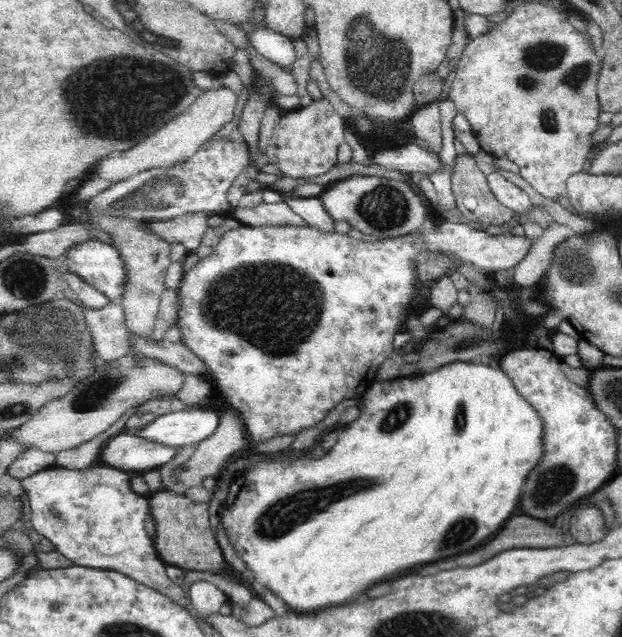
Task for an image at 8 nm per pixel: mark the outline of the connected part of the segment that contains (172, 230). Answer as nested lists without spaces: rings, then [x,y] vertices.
[[[196,210],[196,212],[184,212],[167,221],[153,222],[151,225],[157,232],[166,237],[168,243],[174,240],[179,241],[186,247],[187,255],[194,254],[194,251],[202,244],[201,238],[207,231],[208,218],[215,214],[207,210]]]

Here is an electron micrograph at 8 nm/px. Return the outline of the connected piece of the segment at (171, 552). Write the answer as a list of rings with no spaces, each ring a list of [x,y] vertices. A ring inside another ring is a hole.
[[[163,488],[150,493],[148,499],[150,513],[156,522],[155,545],[160,558],[185,572],[202,570],[219,575],[226,573],[228,565],[210,522],[211,498],[208,502],[196,502],[184,494]]]

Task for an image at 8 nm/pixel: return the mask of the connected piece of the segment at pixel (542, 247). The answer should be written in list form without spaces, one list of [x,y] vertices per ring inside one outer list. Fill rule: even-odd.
[[[550,224],[545,234],[535,240],[536,244],[530,248],[524,260],[514,267],[514,283],[521,288],[537,286],[545,278],[553,258],[553,250],[566,232],[560,224]]]

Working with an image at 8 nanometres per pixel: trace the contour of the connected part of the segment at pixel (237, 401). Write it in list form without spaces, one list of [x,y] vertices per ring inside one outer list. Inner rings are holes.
[[[240,224],[226,231],[215,247],[215,252],[200,260],[185,273],[177,289],[179,306],[178,327],[187,344],[211,368],[210,382],[215,393],[220,394],[245,420],[247,434],[254,442],[264,442],[276,436],[295,436],[320,424],[326,415],[342,400],[359,398],[375,383],[378,368],[396,351],[395,334],[405,325],[407,311],[416,286],[415,257],[419,252],[416,237],[402,235],[395,239],[364,241],[348,236],[348,233],[320,232],[317,228],[304,226],[261,227]]]

